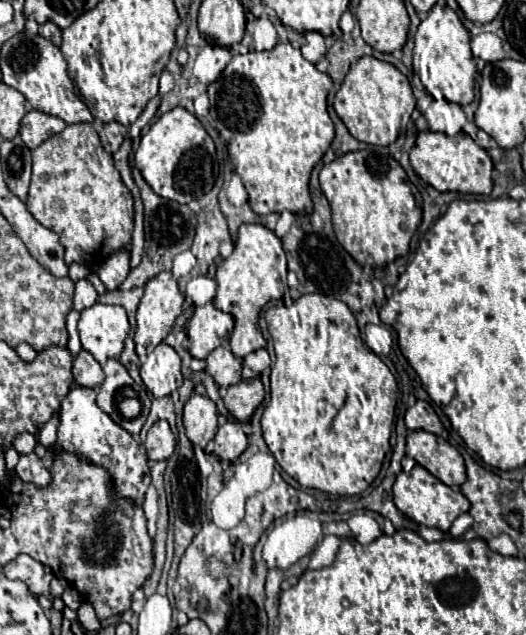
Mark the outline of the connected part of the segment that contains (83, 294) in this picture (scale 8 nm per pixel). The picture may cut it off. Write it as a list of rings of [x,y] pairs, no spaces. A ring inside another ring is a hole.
[[[78,280],[76,282],[76,294],[74,294],[74,310],[82,310],[88,308],[96,302],[98,294],[94,290],[94,286],[88,280]]]

